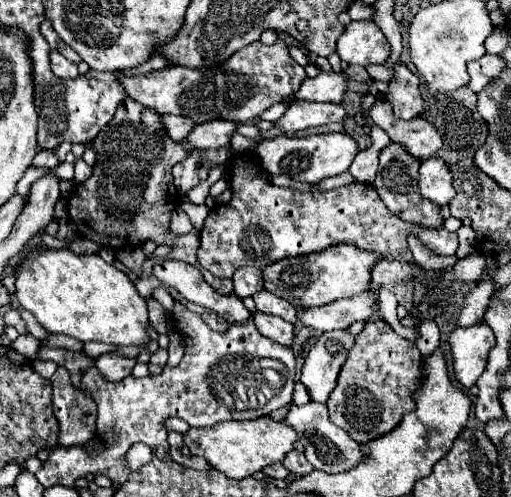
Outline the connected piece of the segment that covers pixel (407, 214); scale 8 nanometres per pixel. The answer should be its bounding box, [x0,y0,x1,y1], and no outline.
[373,144,443,226]

